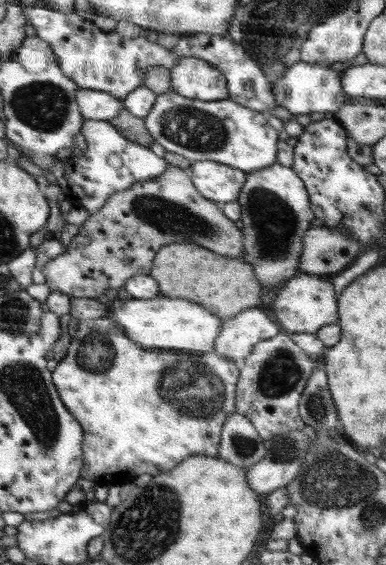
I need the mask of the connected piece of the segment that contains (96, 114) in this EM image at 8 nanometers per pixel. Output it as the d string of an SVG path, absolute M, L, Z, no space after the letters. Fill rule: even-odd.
M78 89L77 100L83 116L87 119L110 121L123 111L122 99L101 90Z

